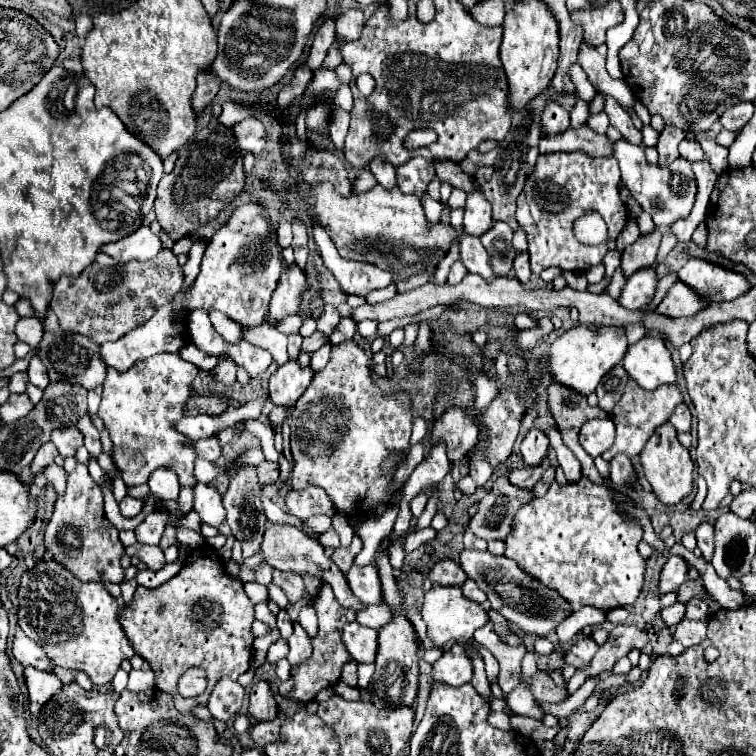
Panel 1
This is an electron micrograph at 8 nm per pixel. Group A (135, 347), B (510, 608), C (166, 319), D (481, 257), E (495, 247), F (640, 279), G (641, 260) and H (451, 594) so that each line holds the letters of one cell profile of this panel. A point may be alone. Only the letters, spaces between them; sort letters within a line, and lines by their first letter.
A C
B
D
E
F
G
H

